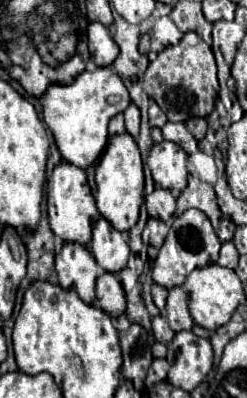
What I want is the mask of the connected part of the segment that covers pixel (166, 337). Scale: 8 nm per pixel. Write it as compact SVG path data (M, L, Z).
M160 315L152 317L152 333L154 333L154 339L164 343L164 345L168 345L172 341L172 337L174 337L174 331L168 327L166 319L160 317Z

